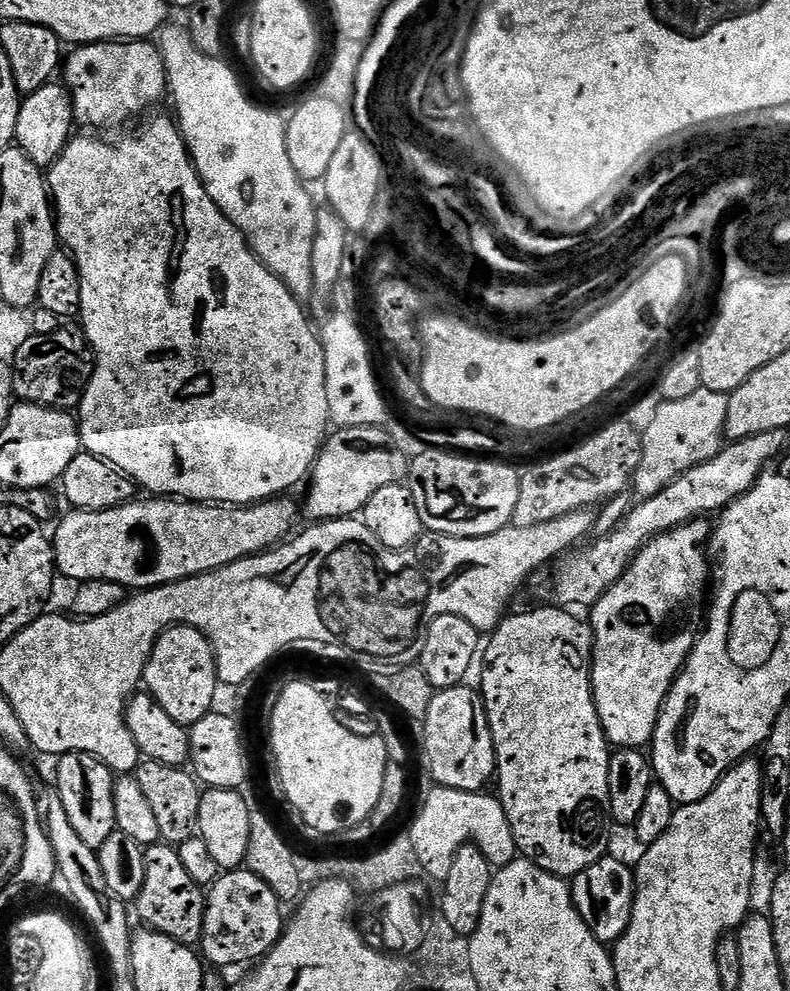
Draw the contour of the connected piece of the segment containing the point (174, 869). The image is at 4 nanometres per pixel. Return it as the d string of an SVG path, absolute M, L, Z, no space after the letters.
M163 842L149 844L144 849L144 857L146 882L142 882L142 890L134 901L135 915L137 912L153 932L174 938L180 944L199 945L200 932L204 929L205 893L182 867L182 858L178 858L173 845Z

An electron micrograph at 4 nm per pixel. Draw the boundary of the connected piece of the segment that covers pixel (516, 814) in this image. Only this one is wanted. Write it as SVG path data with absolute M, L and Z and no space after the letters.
M560 606L552 608L536 608L533 612L520 612L517 616L505 615L504 619L491 633L486 647L482 652L484 673L480 676L478 691L484 701L484 709L488 715L490 734L496 751L495 787L500 787L498 797L509 818L513 830L514 842L517 843L519 855L525 860L533 860L539 868L561 878L571 878L578 875L586 866L598 862L609 851L608 827L613 827L614 821L610 814L610 794L608 793L608 771L610 770L610 745L604 732L602 722L598 718L598 710L592 693L592 626L591 623L571 616L571 611Z

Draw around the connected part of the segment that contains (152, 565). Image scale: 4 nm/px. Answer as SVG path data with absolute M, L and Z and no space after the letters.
M137 498L130 504L101 512L69 511L69 516L61 518L56 536L54 532L54 563L57 573L75 582L105 580L118 582L129 590L157 588L163 584L186 580L189 576L212 572L216 568L238 562L244 556L267 552L277 547L293 531L292 523L296 520L296 504L288 500L292 498L273 498L247 506L213 506L175 498L144 499L148 500Z

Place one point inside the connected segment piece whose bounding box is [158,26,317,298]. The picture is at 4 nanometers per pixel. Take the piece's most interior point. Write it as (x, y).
(239, 150)

